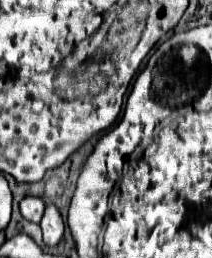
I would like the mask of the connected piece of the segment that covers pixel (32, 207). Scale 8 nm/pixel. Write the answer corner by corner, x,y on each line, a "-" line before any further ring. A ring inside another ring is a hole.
25,197
21,201
21,215
31,223
39,223
43,217
43,211
45,211
45,205
39,197

